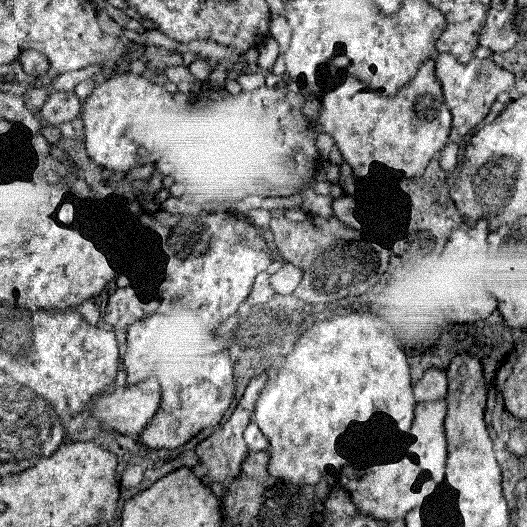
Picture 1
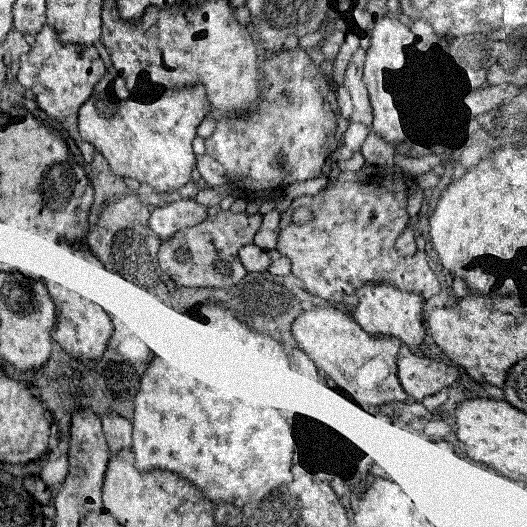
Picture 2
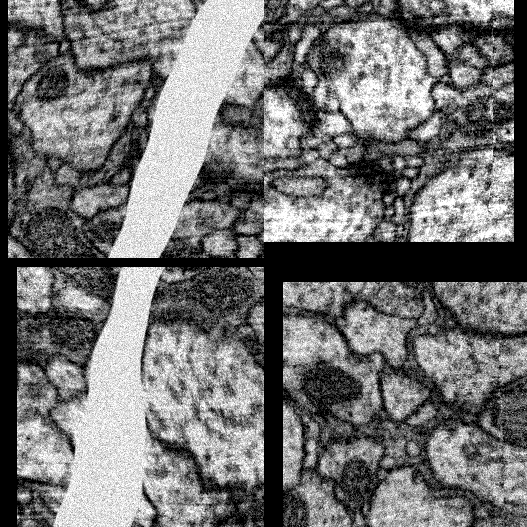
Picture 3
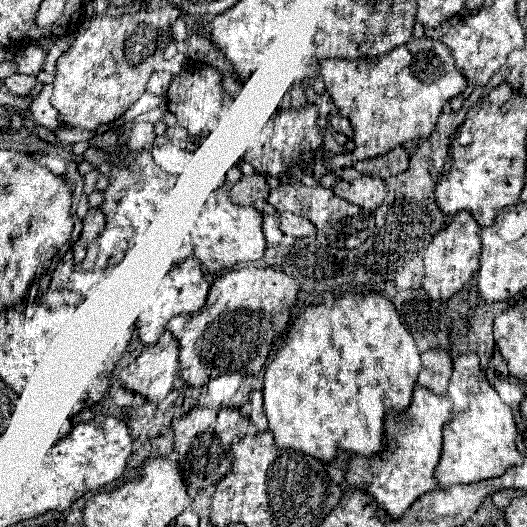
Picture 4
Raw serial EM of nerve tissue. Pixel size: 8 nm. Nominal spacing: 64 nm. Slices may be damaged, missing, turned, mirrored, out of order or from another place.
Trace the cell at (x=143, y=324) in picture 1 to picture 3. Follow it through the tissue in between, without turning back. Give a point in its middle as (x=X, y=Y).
(x=367, y=330)

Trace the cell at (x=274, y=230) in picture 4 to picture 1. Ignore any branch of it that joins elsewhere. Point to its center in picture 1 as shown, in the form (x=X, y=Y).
(x=261, y=292)

